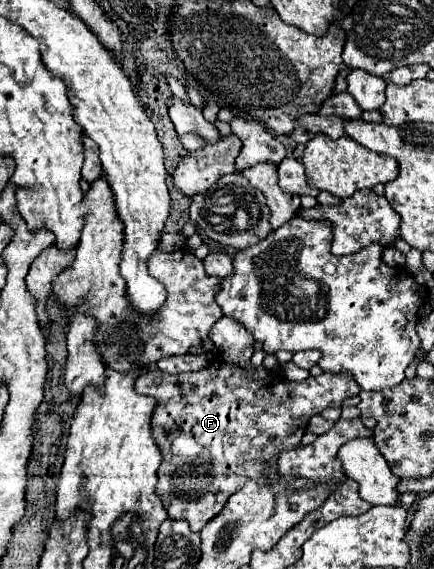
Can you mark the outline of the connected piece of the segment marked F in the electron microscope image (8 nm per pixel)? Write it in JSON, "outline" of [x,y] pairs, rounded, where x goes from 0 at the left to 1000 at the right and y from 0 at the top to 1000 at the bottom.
{"outline":[[[509,557],[486,575],[486,599],[500,613],[514,613],[514,620],[491,631],[482,645],[454,656],[412,659],[389,659],[348,645],[329,652],[311,670],[316,691],[343,694],[362,705],[348,733],[348,761],[376,800],[371,821],[362,828],[362,870],[371,873],[389,909],[431,912],[445,937],[459,937],[472,919],[518,891],[523,877],[546,866],[569,845],[588,845],[597,852],[647,845],[652,838],[643,835],[634,810],[643,807],[647,793],[689,789],[712,736],[721,729],[735,729],[753,715],[786,715],[790,701],[832,691],[809,659],[740,656],[735,663],[712,663],[694,673],[675,673],[661,666],[611,673],[601,666],[601,645],[583,645],[574,634],[583,624],[588,596],[578,596],[578,585],[541,561]]]}

